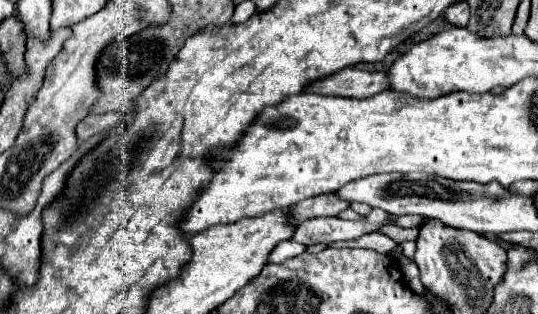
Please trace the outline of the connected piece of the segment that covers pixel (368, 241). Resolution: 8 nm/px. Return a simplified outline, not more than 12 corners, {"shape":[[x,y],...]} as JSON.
{"shape":[[381,232],[329,244],[334,248],[367,248],[388,254],[397,244]]}

